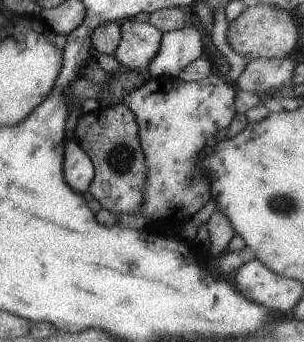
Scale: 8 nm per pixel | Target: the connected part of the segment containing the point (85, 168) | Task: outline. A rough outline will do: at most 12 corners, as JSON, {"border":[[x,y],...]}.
{"border":[[75,139],[65,141],[66,183],[85,194],[93,165]]}

